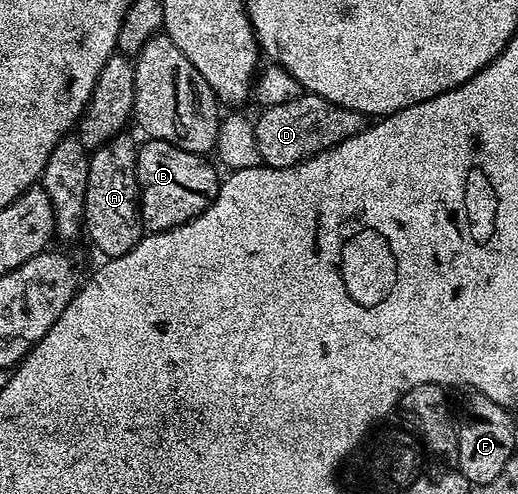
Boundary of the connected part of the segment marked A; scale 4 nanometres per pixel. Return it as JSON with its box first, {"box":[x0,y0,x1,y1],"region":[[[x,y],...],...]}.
{"box":[83,135,145,259],"region":[[[115,135],[89,155],[89,185],[83,202],[83,227],[92,245],[107,259],[129,253],[129,249],[133,249],[133,245],[137,245],[145,234],[139,210],[139,182],[135,176],[139,152],[137,143],[129,135]]]}

